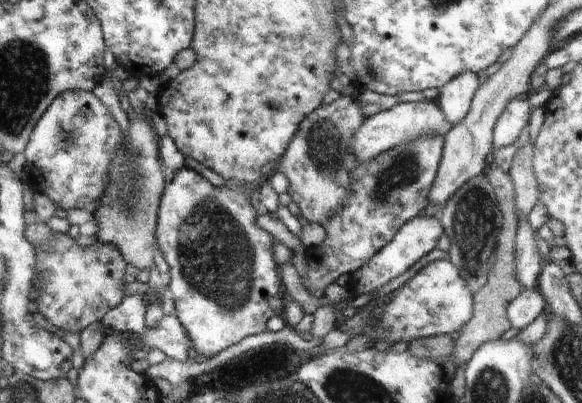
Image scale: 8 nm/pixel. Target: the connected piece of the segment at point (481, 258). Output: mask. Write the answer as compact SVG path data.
M485 171L479 176L470 178L453 196L448 198L446 206L438 212L438 220L442 224L443 232L451 242L448 260L456 266L471 297L487 282L491 267L488 265L488 258L495 253L503 222L498 200L486 173Z

